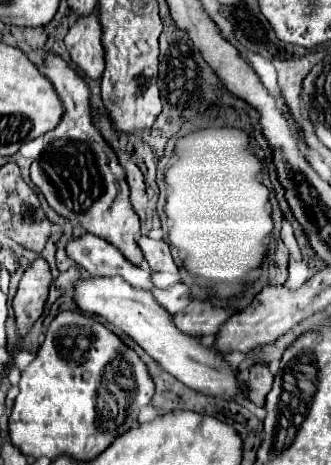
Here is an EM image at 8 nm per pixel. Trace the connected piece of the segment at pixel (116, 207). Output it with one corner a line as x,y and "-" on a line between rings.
46,53
44,71
64,105
64,119
56,129
44,135
44,151
32,163
30,177
58,215
80,221
88,233
106,239
118,247
128,261
140,265
142,251
136,241
140,217
132,209
128,183
124,183
124,169
92,121
90,87
60,55

